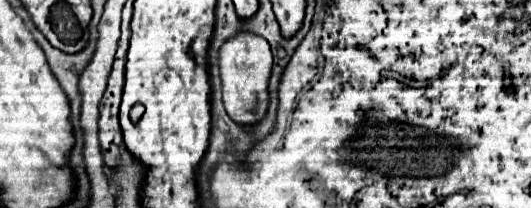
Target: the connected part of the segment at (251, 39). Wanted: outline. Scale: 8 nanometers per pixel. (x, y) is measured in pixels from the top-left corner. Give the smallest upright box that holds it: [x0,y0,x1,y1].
[220,33,272,125]

